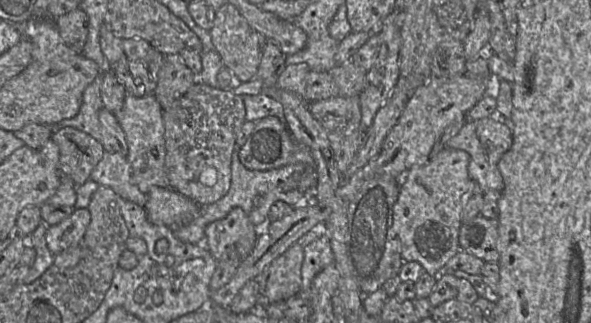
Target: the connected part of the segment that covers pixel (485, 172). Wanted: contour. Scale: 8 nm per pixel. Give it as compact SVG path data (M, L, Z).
M484 117L478 120L466 118L460 131L450 138L447 147L466 151L470 156L468 173L472 180L477 182L485 192L488 190L502 191L504 182L498 168L501 156L510 149L513 142L512 128L508 121L496 117Z

